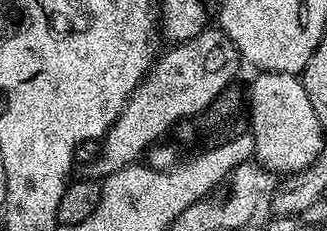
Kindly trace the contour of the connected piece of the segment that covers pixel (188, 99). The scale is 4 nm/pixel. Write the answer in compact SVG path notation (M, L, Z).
M206 28L198 36L185 42L175 43L159 55L152 63L148 77L137 86L128 97L118 120L110 127L102 139L104 147L92 162L91 177L103 180L122 168L133 165L136 158L148 147L159 143L160 138L171 126L179 124L183 118L195 119L203 115L208 107L233 85L236 73L242 67L242 59L234 40L219 28Z

